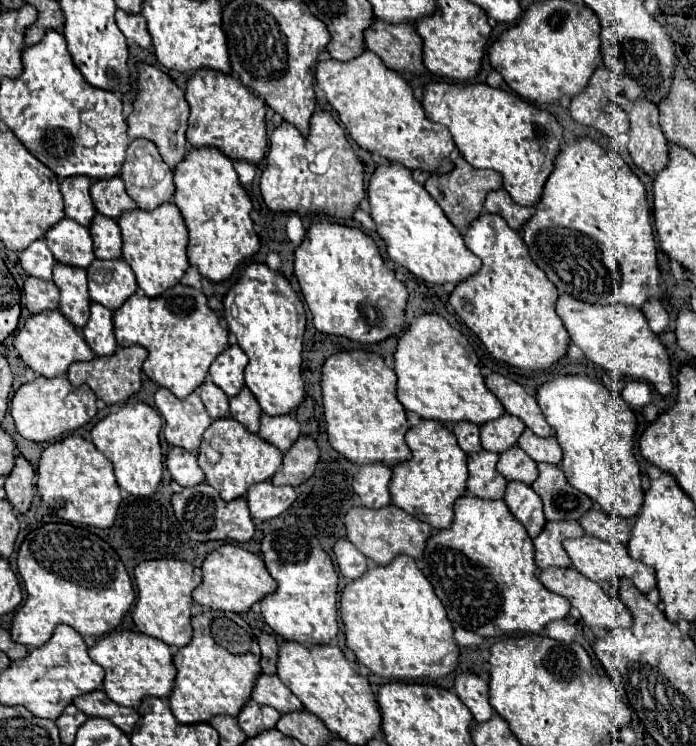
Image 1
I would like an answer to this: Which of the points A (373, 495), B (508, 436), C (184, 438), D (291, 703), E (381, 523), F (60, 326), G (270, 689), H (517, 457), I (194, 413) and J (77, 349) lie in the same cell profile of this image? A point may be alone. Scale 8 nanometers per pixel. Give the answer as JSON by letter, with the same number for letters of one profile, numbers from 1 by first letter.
{"A":1,"B":2,"C":3,"D":4,"E":5,"F":6,"G":4,"H":7,"I":3,"J":6}

